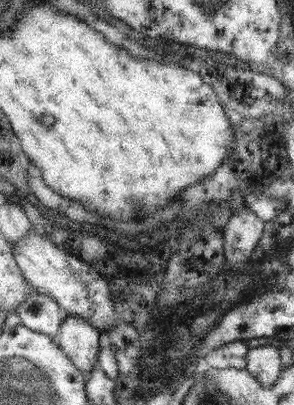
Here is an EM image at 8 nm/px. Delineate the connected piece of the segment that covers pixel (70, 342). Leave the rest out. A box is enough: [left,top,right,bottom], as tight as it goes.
[54,315,98,371]

